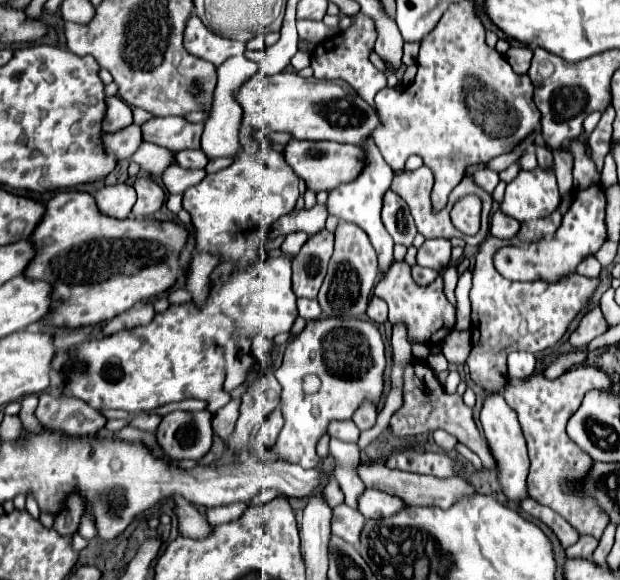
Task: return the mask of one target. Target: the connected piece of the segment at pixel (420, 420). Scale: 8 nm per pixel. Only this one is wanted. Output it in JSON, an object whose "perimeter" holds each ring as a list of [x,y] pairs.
{"perimeter":[[[412,357],[412,361],[406,365],[402,375],[402,407],[390,417],[390,433],[396,437],[418,437],[432,433],[436,429],[444,429],[450,435],[454,435],[460,443],[470,447],[480,459],[482,465],[492,469],[494,461],[490,457],[490,449],[486,449],[486,439],[478,433],[474,421],[472,421],[472,409],[464,405],[462,397],[458,393],[446,393],[442,383],[436,379],[434,371],[418,357]]]}

